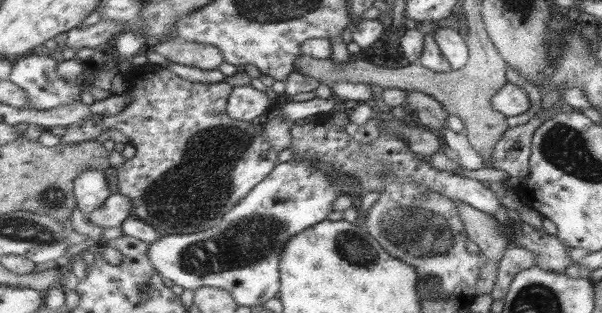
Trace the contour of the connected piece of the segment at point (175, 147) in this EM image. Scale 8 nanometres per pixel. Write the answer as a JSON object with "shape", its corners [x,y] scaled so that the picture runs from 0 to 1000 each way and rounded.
{"shape":[[[249,201],[241,211],[219,211],[218,224],[204,240],[208,240],[213,259],[208,294],[213,300],[218,297],[214,319],[208,329],[208,342],[191,371],[174,371],[159,390],[146,377],[135,387],[135,393],[126,390],[108,406],[108,425],[101,431],[100,457],[128,460],[153,450],[154,438],[169,428],[171,415],[178,409],[193,412],[194,422],[204,428],[214,450],[213,457],[224,473],[224,495],[208,511],[206,521],[193,540],[196,578],[194,604],[198,620],[216,636],[224,693],[252,719],[254,732],[264,744],[264,754],[294,751],[294,744],[297,744],[297,751],[314,751],[314,744],[327,744],[329,738],[357,725],[367,706],[369,684],[377,681],[402,629],[407,629],[410,613],[427,585],[432,585],[462,521],[460,495],[463,482],[450,470],[450,463],[437,444],[430,409],[417,399],[414,390],[387,383],[374,361],[375,326],[387,284],[380,265],[317,265],[316,259],[287,240],[279,220],[271,220],[264,208]]]}

